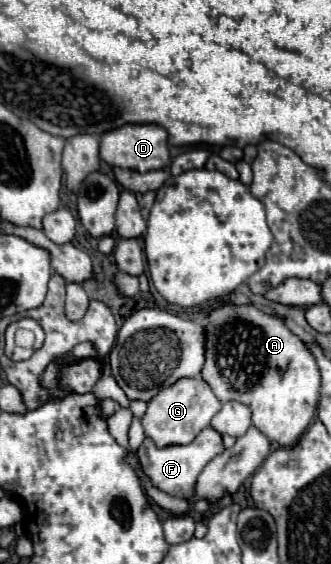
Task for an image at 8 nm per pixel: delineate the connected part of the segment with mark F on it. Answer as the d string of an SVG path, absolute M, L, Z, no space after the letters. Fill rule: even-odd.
M212 427L202 429L198 433L198 437L188 445L170 445L170 447L158 449L150 439L144 439L144 443L142 443L142 469L148 475L148 479L152 481L152 485L158 487L160 491L166 491L172 497L190 499L192 487L196 483L196 475L200 475L204 465L212 457L216 457L220 451L224 451L222 437Z

